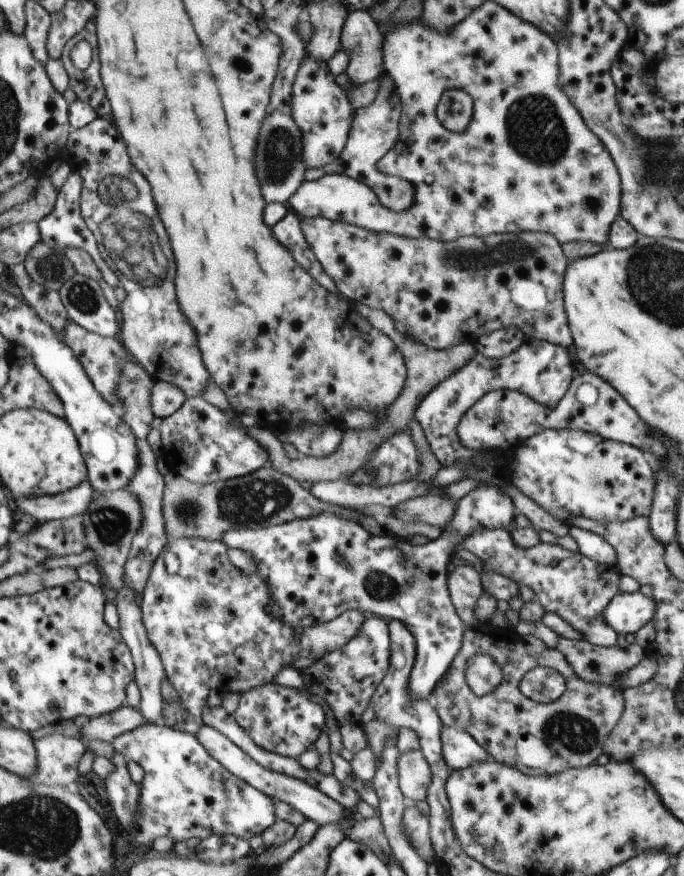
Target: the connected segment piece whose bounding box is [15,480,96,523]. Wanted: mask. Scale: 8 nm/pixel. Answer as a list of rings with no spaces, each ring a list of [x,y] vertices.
[[[87,480],[66,493],[33,497],[23,495],[15,498],[21,514],[31,515],[39,523],[44,523],[85,514],[93,502],[95,493],[93,485]]]

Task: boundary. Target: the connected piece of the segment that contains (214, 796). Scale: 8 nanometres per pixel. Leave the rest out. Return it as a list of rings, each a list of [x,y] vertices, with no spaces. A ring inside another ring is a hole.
[[[147,724],[118,736],[111,744],[127,761],[134,760],[142,764],[146,772],[144,782],[140,783],[142,817],[135,826],[138,830],[136,838],[131,837],[129,840],[129,844],[135,846],[135,850],[142,856],[149,854],[153,842],[161,836],[167,836],[174,842],[189,839],[202,841],[213,835],[237,835],[251,840],[257,834],[262,835],[278,821],[274,800],[246,780],[229,772],[221,762],[209,754],[196,735],[169,725]]]

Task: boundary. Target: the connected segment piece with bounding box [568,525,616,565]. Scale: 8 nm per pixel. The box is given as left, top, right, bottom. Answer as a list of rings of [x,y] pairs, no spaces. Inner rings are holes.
[[[569,526],[568,534],[577,543],[578,552],[586,555],[595,562],[603,562],[606,565],[614,565],[616,558],[612,546],[605,542],[599,535],[580,529],[579,527]]]

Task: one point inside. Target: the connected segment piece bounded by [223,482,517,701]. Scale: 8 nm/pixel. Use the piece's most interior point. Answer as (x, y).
(318, 568)

